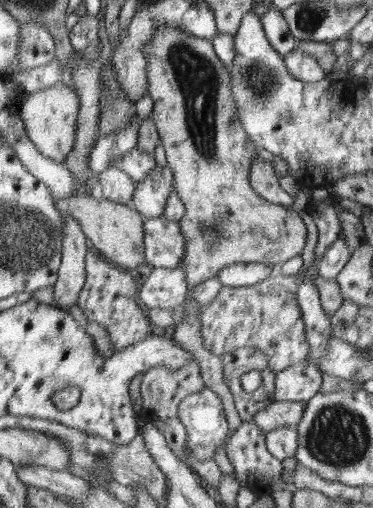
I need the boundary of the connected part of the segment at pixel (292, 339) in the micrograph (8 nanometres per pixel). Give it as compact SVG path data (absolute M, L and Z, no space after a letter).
M281 276L265 279L263 282L256 283L255 286L227 287L223 286L219 295L205 305L200 304L200 319L202 342L213 355L221 357L237 348L257 348L261 350L267 359L267 366L271 367L276 374L292 365L301 363L308 358L310 345L306 338L305 324L301 315L301 308L298 302L297 277Z

